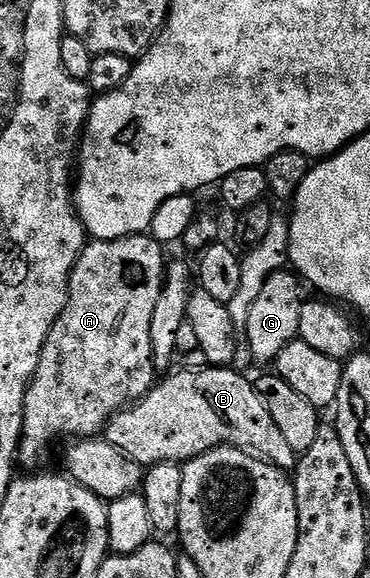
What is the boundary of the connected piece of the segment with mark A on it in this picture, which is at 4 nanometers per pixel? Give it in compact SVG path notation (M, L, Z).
M150 233L134 234L121 240L88 241L71 273L67 285L67 303L57 316L37 372L25 392L23 435L19 441L17 462L24 471L35 472L51 454L51 445L58 438L78 440L93 438L104 433L107 421L118 412L144 398L157 381L155 357L151 355L149 328L153 324L153 308L161 296L165 273L164 243Z

